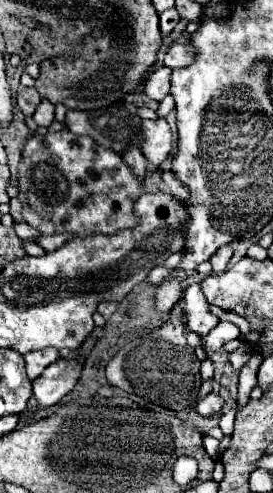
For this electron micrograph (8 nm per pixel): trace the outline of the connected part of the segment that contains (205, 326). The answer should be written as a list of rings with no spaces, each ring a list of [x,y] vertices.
[[[192,283],[186,293],[184,293],[184,315],[186,315],[186,325],[190,331],[198,335],[206,335],[218,325],[218,317],[210,311],[210,303],[206,297],[200,293],[200,285]]]

